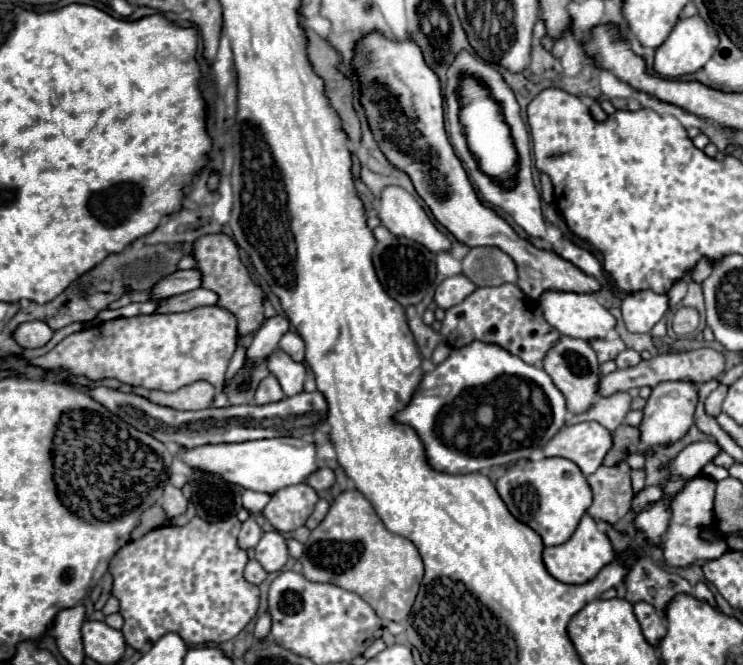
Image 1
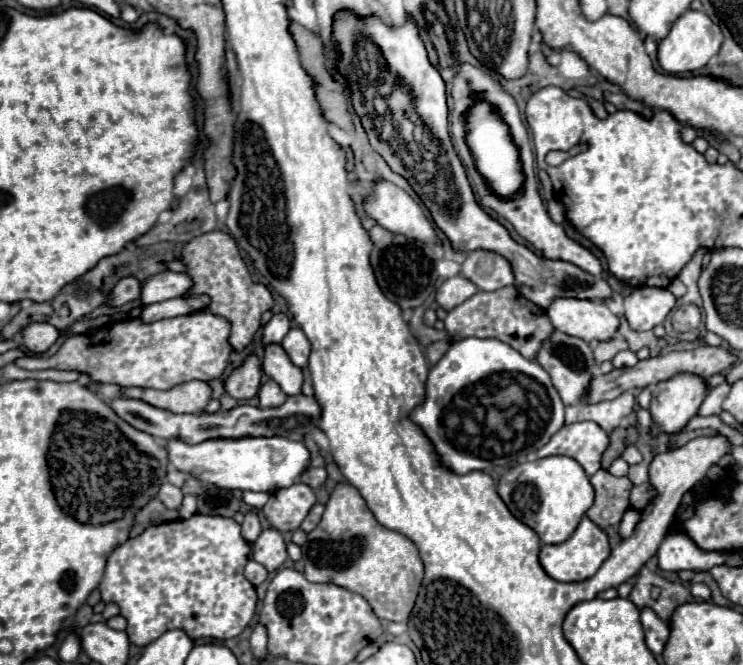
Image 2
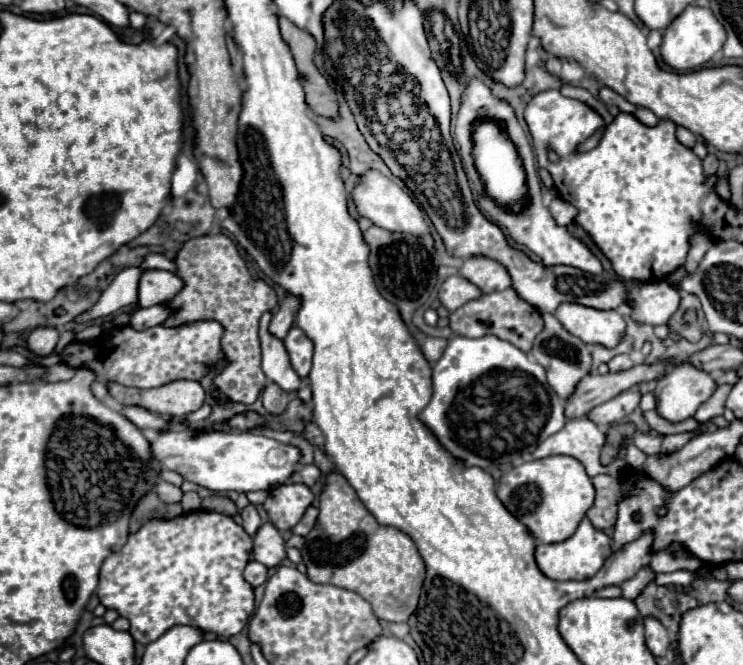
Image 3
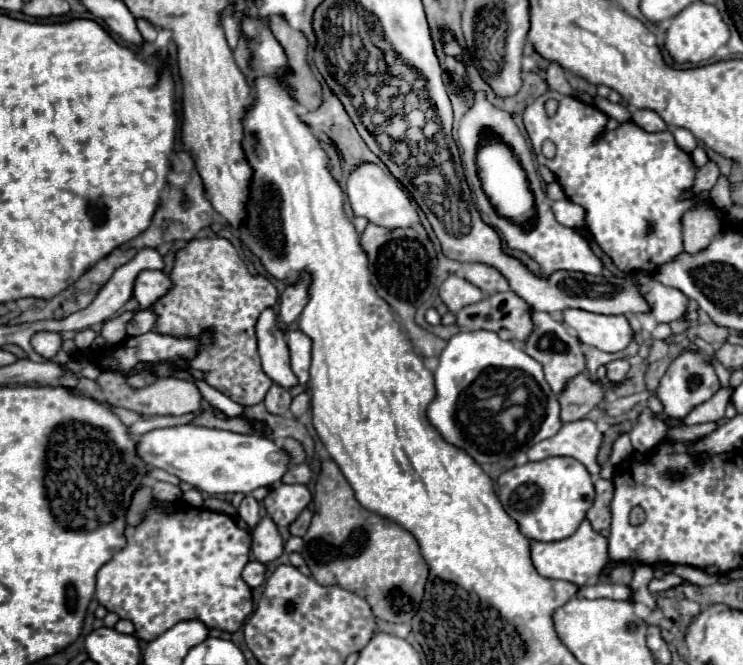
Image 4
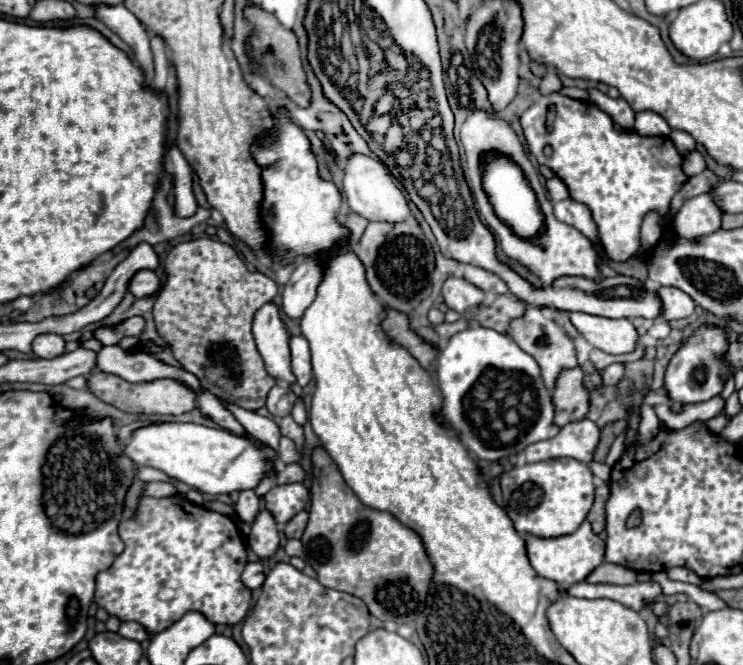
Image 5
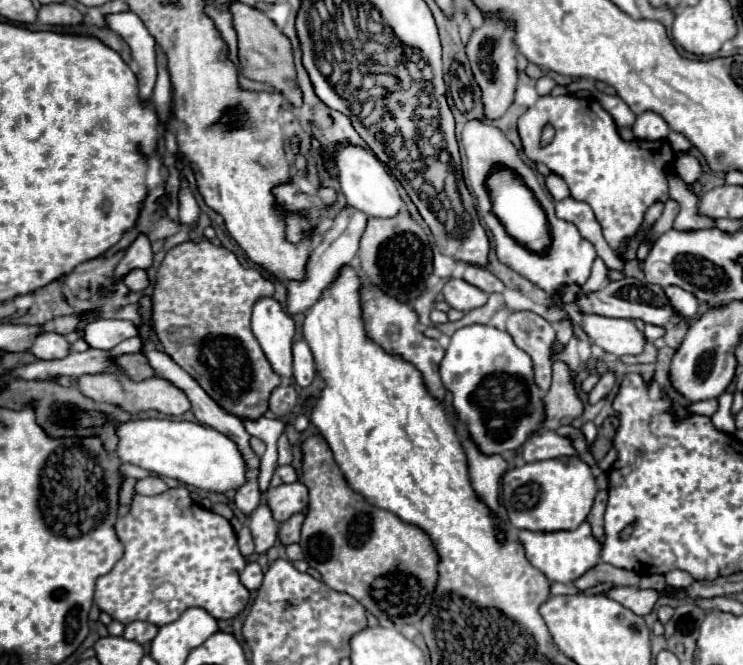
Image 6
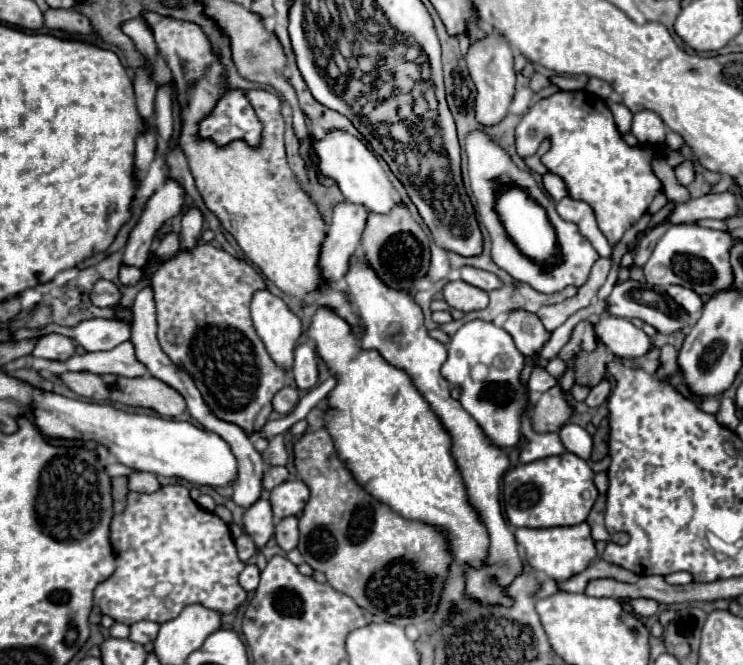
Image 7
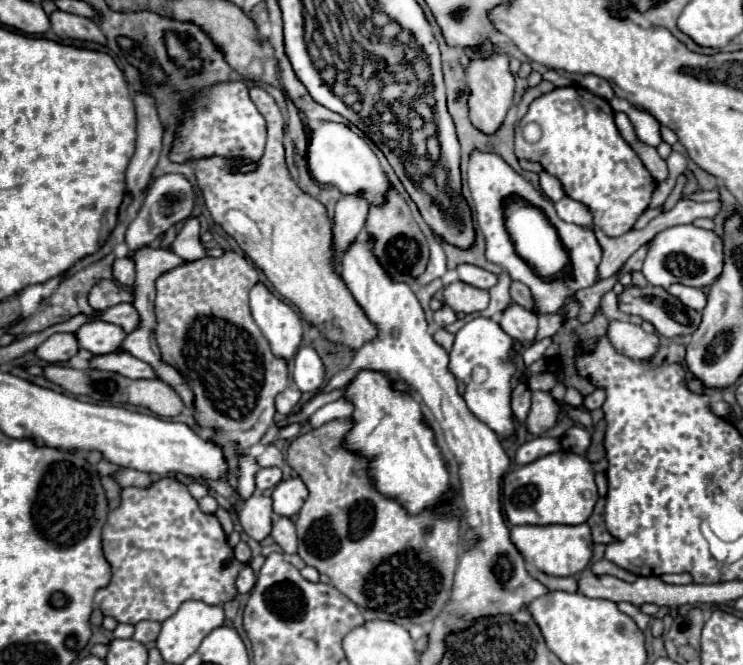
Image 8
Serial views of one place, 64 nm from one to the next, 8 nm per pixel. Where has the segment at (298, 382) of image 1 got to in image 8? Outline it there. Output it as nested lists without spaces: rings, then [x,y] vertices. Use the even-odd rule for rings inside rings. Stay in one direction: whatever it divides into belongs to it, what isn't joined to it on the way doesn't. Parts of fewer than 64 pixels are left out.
[[[262,282],[250,290],[252,318],[270,342],[276,356],[290,360],[302,342],[302,320],[282,300],[278,300]]]

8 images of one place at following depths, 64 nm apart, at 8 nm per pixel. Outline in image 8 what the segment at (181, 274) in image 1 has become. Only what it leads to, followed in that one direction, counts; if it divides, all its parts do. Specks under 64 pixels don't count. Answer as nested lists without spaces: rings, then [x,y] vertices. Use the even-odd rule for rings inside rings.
[[[116,258],[112,264],[112,274],[114,280],[122,286],[132,286],[134,284],[134,264],[130,258]]]

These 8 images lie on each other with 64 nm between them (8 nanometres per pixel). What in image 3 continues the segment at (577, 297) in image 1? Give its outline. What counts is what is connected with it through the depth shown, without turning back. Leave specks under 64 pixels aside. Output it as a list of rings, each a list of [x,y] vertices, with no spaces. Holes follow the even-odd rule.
[[[560,304],[554,312],[560,324],[586,344],[616,348],[626,332],[626,322],[618,312],[604,312],[580,304]]]

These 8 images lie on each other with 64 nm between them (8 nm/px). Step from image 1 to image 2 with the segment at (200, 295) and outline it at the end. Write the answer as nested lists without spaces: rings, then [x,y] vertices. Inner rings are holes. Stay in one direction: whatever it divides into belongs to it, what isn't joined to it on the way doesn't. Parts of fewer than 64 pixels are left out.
[[[194,296],[194,298],[172,298],[166,302],[158,302],[158,304],[150,304],[144,306],[138,320],[144,324],[156,322],[156,320],[164,320],[164,318],[176,318],[176,316],[184,316],[192,310],[204,308],[208,304],[208,296]]]

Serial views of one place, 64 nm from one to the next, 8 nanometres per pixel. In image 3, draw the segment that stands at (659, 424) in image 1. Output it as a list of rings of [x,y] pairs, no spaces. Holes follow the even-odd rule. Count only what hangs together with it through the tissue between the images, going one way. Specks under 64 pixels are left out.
[[[690,362],[676,364],[658,380],[654,390],[658,400],[656,412],[670,422],[692,418],[698,406],[714,394],[716,386],[718,384],[708,372],[692,366]]]

